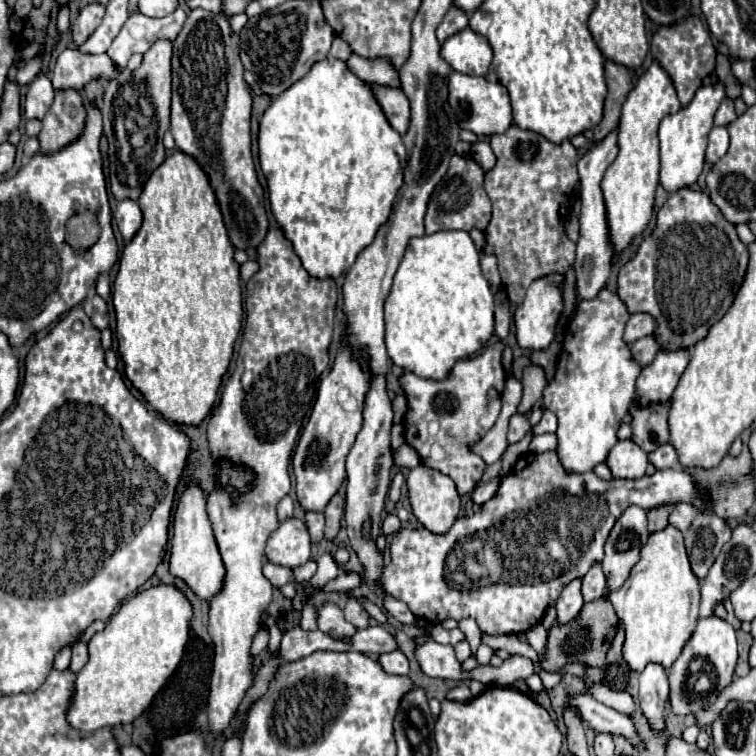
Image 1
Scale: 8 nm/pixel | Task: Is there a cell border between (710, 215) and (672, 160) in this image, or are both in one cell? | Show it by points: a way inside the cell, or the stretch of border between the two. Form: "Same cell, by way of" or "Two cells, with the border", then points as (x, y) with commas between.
Two cells, with the border (669, 194), (676, 193), (677, 191), (680, 191), (684, 188), (690, 188)

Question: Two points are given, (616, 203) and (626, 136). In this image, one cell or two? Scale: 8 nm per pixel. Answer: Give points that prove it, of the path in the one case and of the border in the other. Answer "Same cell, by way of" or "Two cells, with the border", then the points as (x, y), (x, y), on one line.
Same cell, by way of (623, 183)

